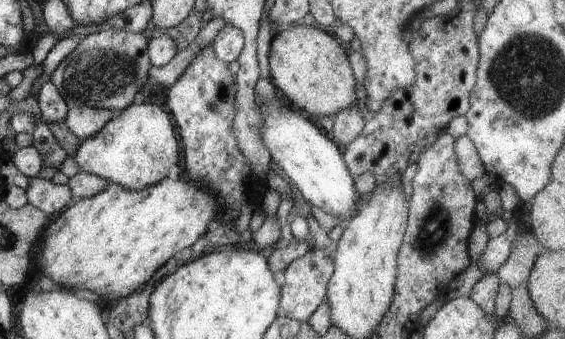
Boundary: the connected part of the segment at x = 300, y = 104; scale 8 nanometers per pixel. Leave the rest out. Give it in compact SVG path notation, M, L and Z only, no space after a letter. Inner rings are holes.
M303 22L283 26L270 40L269 68L272 84L277 86L279 92L287 96L287 100L311 116L334 116L336 112L357 104L355 95L355 76L351 70L348 59L348 50L343 48L341 41L332 33L316 24L305 25Z

